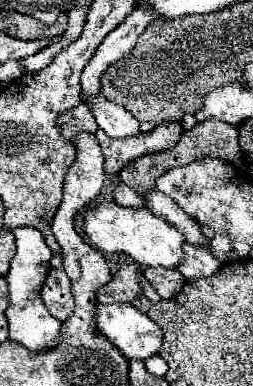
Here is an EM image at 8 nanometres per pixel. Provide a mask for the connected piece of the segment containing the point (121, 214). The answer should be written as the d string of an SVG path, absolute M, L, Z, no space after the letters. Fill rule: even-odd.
M101 202L99 206L87 208L83 230L89 236L91 244L97 246L101 252L125 252L141 266L177 268L185 256L185 238L163 218L155 216L149 210L125 208L115 202Z

